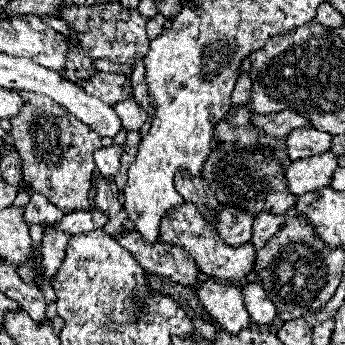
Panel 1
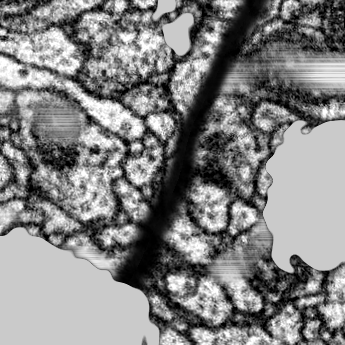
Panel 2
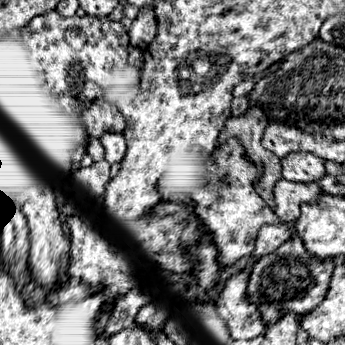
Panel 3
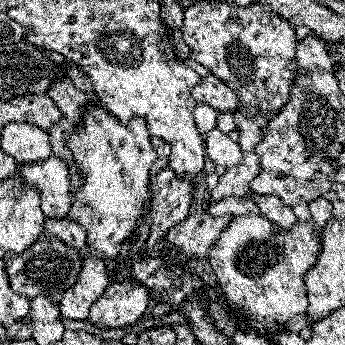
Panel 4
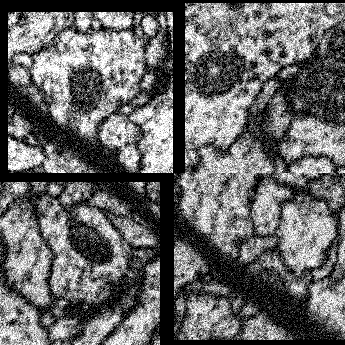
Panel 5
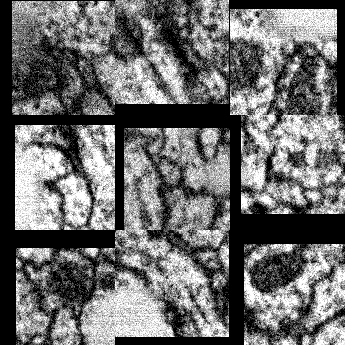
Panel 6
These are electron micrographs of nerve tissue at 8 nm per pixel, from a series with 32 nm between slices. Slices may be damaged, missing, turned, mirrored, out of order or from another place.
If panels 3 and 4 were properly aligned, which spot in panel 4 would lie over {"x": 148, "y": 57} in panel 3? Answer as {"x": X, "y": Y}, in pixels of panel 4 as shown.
{"x": 166, "y": 35}

